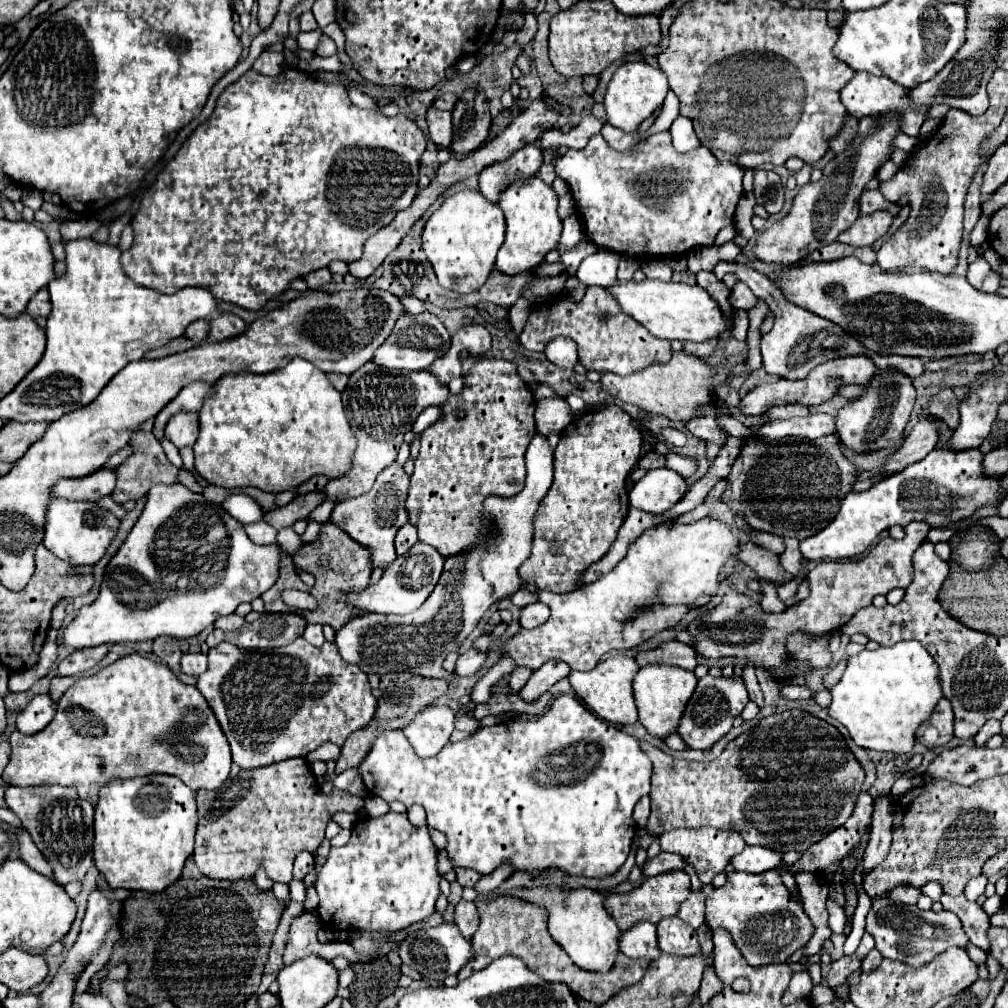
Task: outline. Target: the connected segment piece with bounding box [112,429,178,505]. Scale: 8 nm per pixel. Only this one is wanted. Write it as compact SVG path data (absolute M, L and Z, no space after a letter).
M138 429L138 431L134 431L134 437L130 443L136 447L136 451L132 457L126 459L126 463L122 463L118 467L118 483L116 483L116 489L112 493L112 499L118 505L132 501L132 499L138 501L140 497L144 497L150 491L150 487L154 483L166 483L168 485L168 483L174 483L176 475L178 475L178 469L168 461L162 445L158 443L158 439L152 433Z

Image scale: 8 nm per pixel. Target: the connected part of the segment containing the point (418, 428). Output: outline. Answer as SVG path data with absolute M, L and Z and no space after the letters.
M428 407L428 409L424 409L424 411L418 415L416 423L414 423L414 433L422 433L426 427L430 427L432 423L436 423L436 421L440 419L440 415L442 415L440 407Z

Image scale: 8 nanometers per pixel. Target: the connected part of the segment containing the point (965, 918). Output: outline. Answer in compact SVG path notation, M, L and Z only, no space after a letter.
M942 895L940 903L946 911L952 911L960 917L964 931L968 933L972 945L980 947L982 951L990 949L990 939L986 935L986 931L990 927L990 915L986 915L986 911L978 903L968 901L964 895L960 895L960 897Z

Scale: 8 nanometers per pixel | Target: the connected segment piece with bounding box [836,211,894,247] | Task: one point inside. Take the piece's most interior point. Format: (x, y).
(869, 228)

